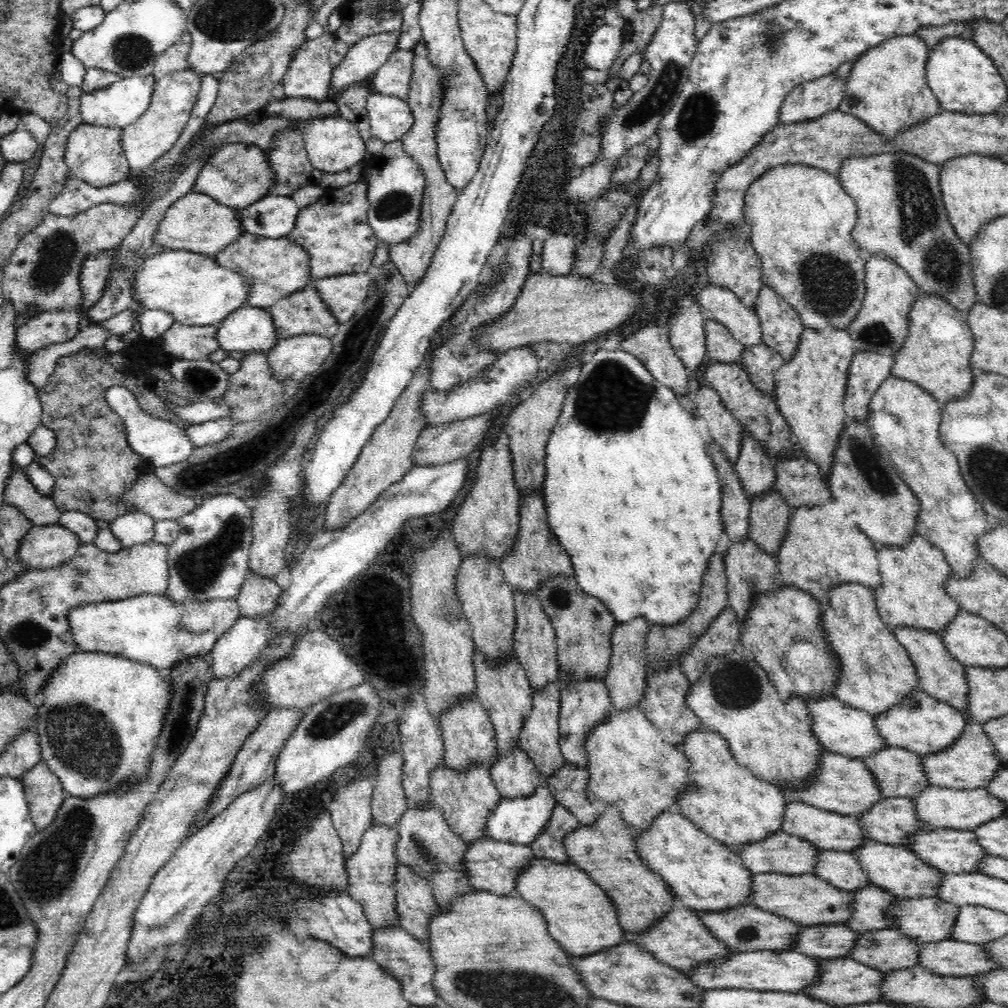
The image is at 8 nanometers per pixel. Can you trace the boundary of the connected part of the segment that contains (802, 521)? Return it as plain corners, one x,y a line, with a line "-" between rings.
834,500
793,509
783,540
774,557
782,583
812,595
820,604
828,604
830,591
840,584
860,584
872,591
882,586
876,544

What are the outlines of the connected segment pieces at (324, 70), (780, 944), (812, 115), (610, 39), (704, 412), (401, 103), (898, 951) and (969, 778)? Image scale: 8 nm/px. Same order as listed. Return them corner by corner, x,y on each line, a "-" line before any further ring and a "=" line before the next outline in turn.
324,33
318,38
306,39
294,50
282,83
286,97
310,98
317,102
335,97
330,91
333,66
328,54
336,39
336,34
=
752,903
741,904
721,911
696,911
704,926
723,942
729,950
748,952
753,950
791,950
791,946
800,932
802,925
772,914
=
832,74
796,86
780,106
780,123
811,121
839,109
844,100
846,84
846,79
=
598,25
589,36
582,62
593,70
606,71
618,58
624,43
623,27
=
711,385
702,386
694,393
696,409
701,418
706,420
711,438
724,451
728,461
739,459
743,428
740,421
726,409
=
372,91
366,102
372,135
385,144
401,140
414,126
412,110
406,101
=
888,927
857,933
854,946
847,956
860,964
885,972
916,966
920,949
920,943
=
970,723
964,727
963,733
944,750
937,753
921,755
921,765
927,774
929,784
947,789
982,789
1003,769
996,756
995,746
986,736
983,725

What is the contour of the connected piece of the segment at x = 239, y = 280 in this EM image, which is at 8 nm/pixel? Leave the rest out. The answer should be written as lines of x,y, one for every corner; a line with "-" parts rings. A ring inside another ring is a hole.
168,249
144,257
137,264
133,299
143,310
163,310
171,314
176,323
190,326
219,324
245,304
249,293
248,283
236,271
220,266
214,257
192,251

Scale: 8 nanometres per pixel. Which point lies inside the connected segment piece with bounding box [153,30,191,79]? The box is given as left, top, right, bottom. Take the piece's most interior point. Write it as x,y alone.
175,58

